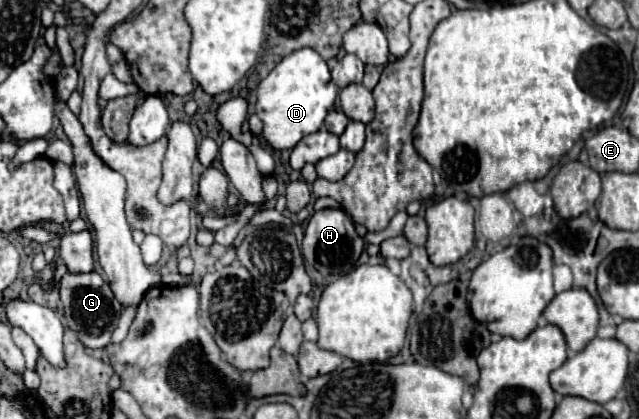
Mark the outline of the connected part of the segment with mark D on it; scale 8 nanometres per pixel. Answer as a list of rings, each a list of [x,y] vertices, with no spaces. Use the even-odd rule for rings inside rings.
[[[300,49],[290,53],[288,57],[284,57],[270,73],[266,79],[260,81],[258,89],[256,89],[256,115],[262,119],[264,123],[264,131],[262,135],[266,137],[266,141],[274,147],[274,149],[294,149],[298,145],[298,141],[310,133],[316,133],[320,129],[320,125],[324,123],[326,113],[334,107],[336,101],[336,93],[338,87],[332,83],[330,79],[330,71],[326,61],[314,51],[314,49]]]

